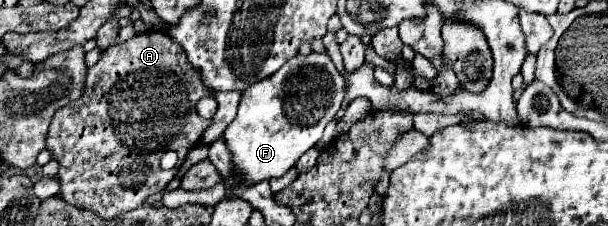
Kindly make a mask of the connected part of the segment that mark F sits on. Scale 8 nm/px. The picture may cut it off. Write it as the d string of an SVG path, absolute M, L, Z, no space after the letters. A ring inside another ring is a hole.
M327 53L295 55L277 73L257 81L243 91L235 121L223 139L233 153L237 175L247 183L259 183L285 175L297 159L311 149L323 135L325 125L335 117L345 95L343 75Z

